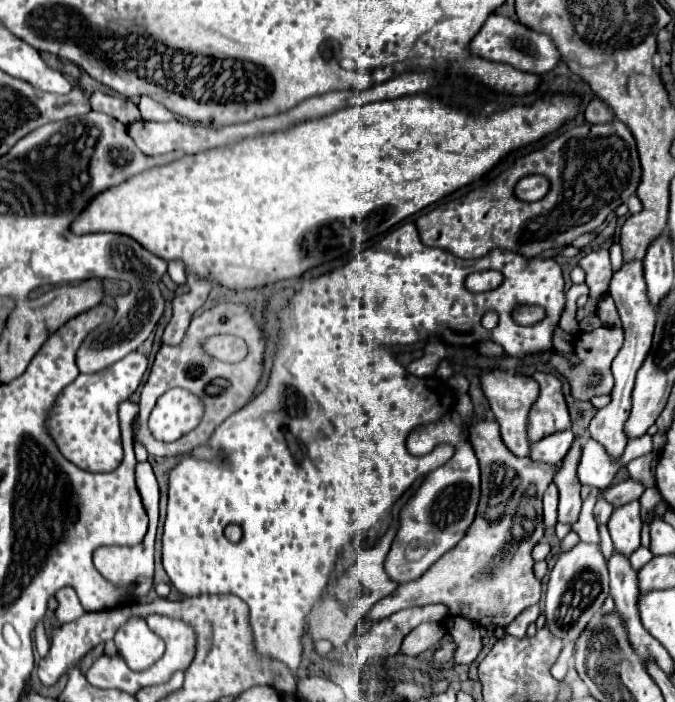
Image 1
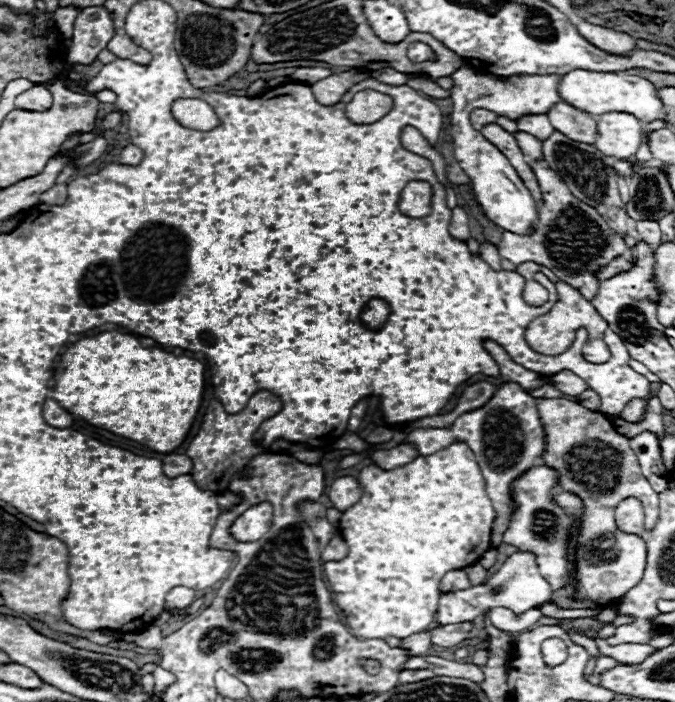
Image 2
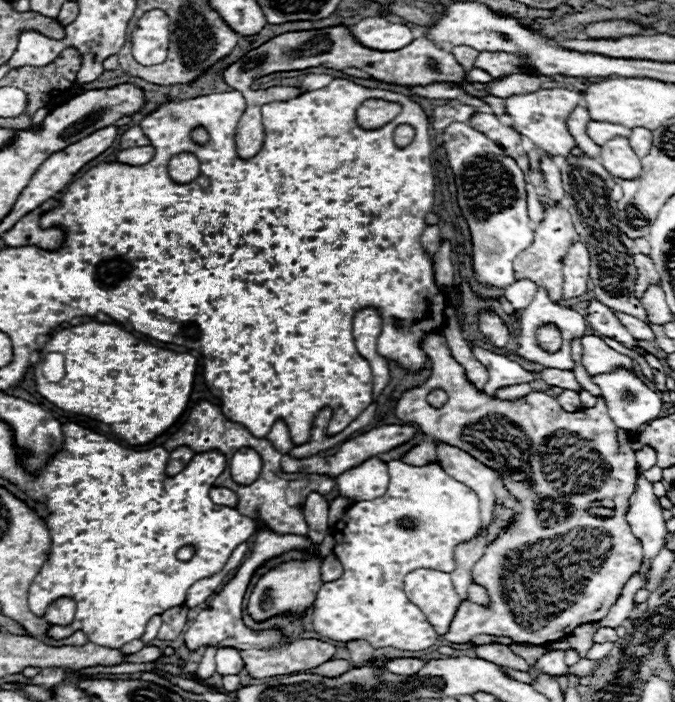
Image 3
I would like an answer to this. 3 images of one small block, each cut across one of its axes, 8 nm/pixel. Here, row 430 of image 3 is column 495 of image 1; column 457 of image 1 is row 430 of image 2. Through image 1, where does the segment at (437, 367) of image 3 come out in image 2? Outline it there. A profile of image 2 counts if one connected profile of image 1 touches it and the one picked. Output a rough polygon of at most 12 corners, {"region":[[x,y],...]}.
{"region":[[538,398],[542,460],[586,504],[578,598],[612,604],[640,582],[644,538],[614,510],[658,492],[604,414]]}

